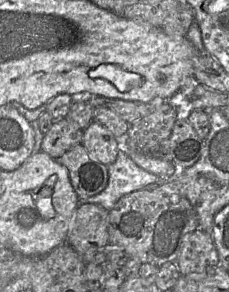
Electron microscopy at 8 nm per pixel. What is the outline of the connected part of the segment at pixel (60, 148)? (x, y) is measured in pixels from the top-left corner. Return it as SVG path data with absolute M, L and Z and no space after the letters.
M66 118L55 120L44 134L41 150L53 159L58 159L66 151L82 143L83 130Z

